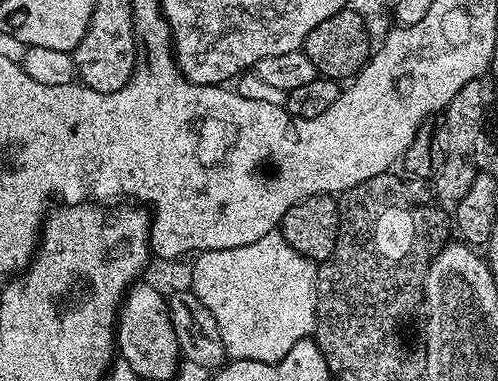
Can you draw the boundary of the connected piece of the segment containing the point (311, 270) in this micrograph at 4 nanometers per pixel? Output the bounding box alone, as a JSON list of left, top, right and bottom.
[192,232,318,362]

